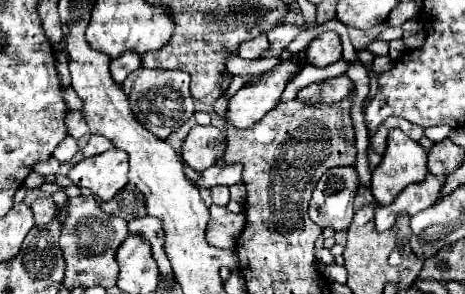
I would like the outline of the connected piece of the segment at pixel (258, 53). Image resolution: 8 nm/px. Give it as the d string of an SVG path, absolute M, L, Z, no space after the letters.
M258 35L256 39L250 39L250 41L242 43L240 57L244 57L244 59L256 59L256 57L262 57L268 49L270 49L268 37L266 35Z

